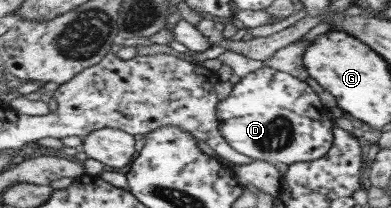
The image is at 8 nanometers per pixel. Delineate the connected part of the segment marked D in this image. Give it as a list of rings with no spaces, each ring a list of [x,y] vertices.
[[[262,66],[241,77],[232,85],[230,95],[216,107],[219,131],[232,148],[254,160],[268,163],[291,163],[312,161],[322,157],[331,146],[334,128],[333,119],[322,106],[320,97],[312,91],[304,80],[296,76]]]

